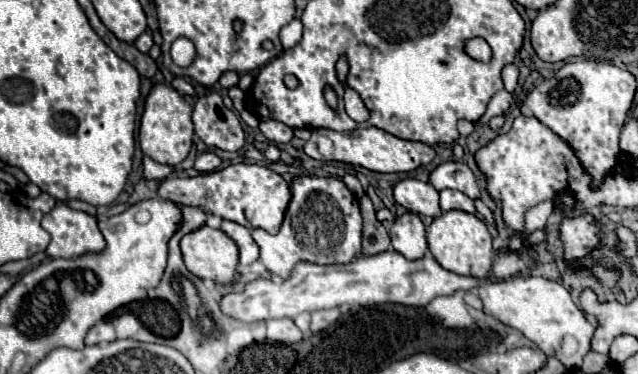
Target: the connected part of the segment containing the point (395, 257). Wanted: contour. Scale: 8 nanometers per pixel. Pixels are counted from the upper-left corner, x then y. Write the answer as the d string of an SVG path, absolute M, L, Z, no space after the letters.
M385 251L377 253L373 257L357 257L345 265L315 265L301 261L293 267L293 273L285 281L271 281L271 279L255 279L245 285L241 293L227 293L221 297L221 311L227 317L233 317L243 323L253 323L253 321L269 321L269 319L281 319L281 317L295 317L303 311L319 311L319 309L331 309L331 307L341 307L343 303L359 303L359 305L377 305L377 303L401 303L401 305L413 305L413 307L425 307L431 303L435 297L449 297L459 289L473 289L481 283L483 279L477 277L463 277L457 273L451 273L443 269L431 255L425 255L421 259L409 261L397 251Z

